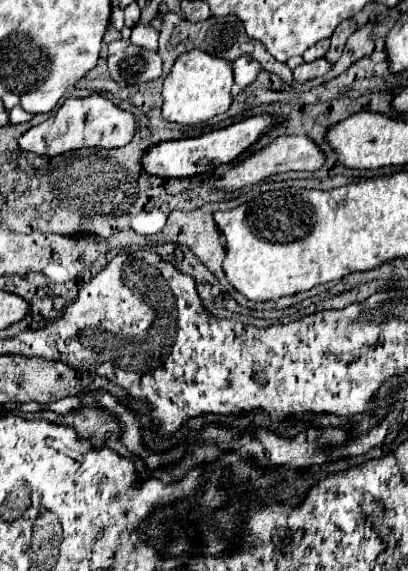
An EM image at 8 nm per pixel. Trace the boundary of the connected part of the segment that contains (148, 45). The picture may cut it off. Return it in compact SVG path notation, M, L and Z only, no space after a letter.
M140 19L134 27L132 27L132 35L130 41L142 49L148 51L158 51L158 31L144 19Z

